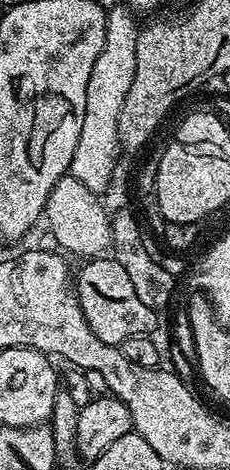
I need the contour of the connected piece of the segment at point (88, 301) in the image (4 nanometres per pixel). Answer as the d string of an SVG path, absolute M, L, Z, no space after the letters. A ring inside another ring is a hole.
M90 258L82 269L76 272L76 291L78 301L84 310L84 318L88 326L92 326L92 334L105 344L122 345L124 338L145 336L153 330L156 323L155 309L144 306L136 295L124 266L113 258Z

